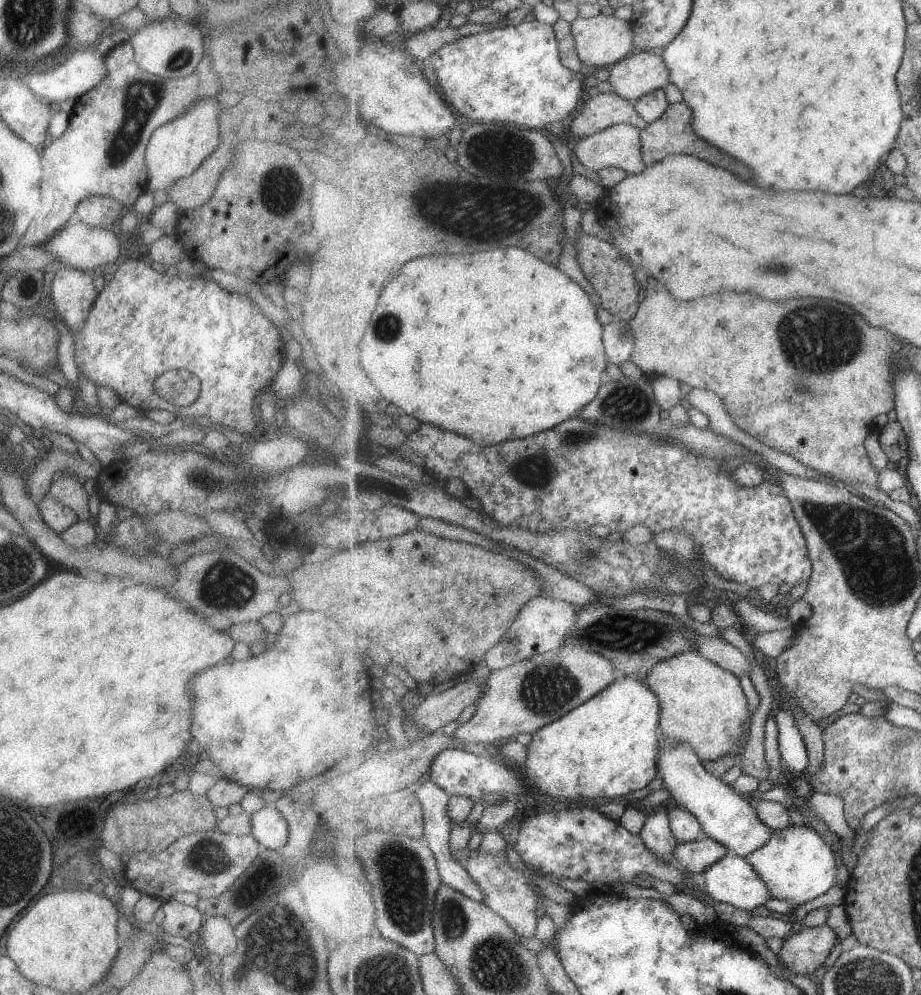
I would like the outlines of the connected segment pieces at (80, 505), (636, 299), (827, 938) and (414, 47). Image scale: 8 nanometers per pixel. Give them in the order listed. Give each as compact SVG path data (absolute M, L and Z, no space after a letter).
M60 475L53 481L49 493L64 506L70 507L80 520L92 521L94 516L90 515L88 509L89 494L78 478L68 475Z
M582 232L577 243L578 260L584 274L602 298L602 304L620 320L631 321L641 312L640 286L636 280L636 267L624 256L614 244L596 236Z
M829 923L805 927L801 932L784 940L780 951L781 960L793 973L816 978L822 973L828 956L838 944L838 938L841 936Z
M467 22L459 28L448 26L447 29L429 29L418 31L406 42L406 52L417 59L428 62L431 56L443 46L461 40L462 37L483 33L489 30L489 23Z

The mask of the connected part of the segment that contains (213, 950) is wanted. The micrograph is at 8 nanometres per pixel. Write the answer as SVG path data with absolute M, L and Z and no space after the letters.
M210 917L204 921L200 934L204 938L210 957L219 960L236 950L237 938L234 929L229 920L224 917Z

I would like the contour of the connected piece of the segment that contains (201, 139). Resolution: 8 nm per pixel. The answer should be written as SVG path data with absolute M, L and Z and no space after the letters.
M216 97L198 101L178 118L159 126L148 141L145 150L147 167L147 190L169 192L180 179L189 177L200 163L218 146L220 142L219 114L223 109L218 106Z

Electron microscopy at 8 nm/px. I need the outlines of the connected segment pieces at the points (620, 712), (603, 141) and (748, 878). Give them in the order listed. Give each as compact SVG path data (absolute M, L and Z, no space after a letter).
M620 676L598 697L532 735L526 762L531 786L566 800L606 800L644 790L661 774L661 712L660 699L646 681Z
M620 123L591 137L582 138L574 152L579 162L596 174L602 169L618 167L627 170L630 175L641 175L646 173L649 167L643 153L643 129L628 123Z
M729 854L726 858L713 864L702 873L705 888L717 901L728 903L736 908L747 911L756 910L764 906L770 898L774 898L768 883L760 876L760 873L752 866L752 863L743 856Z

